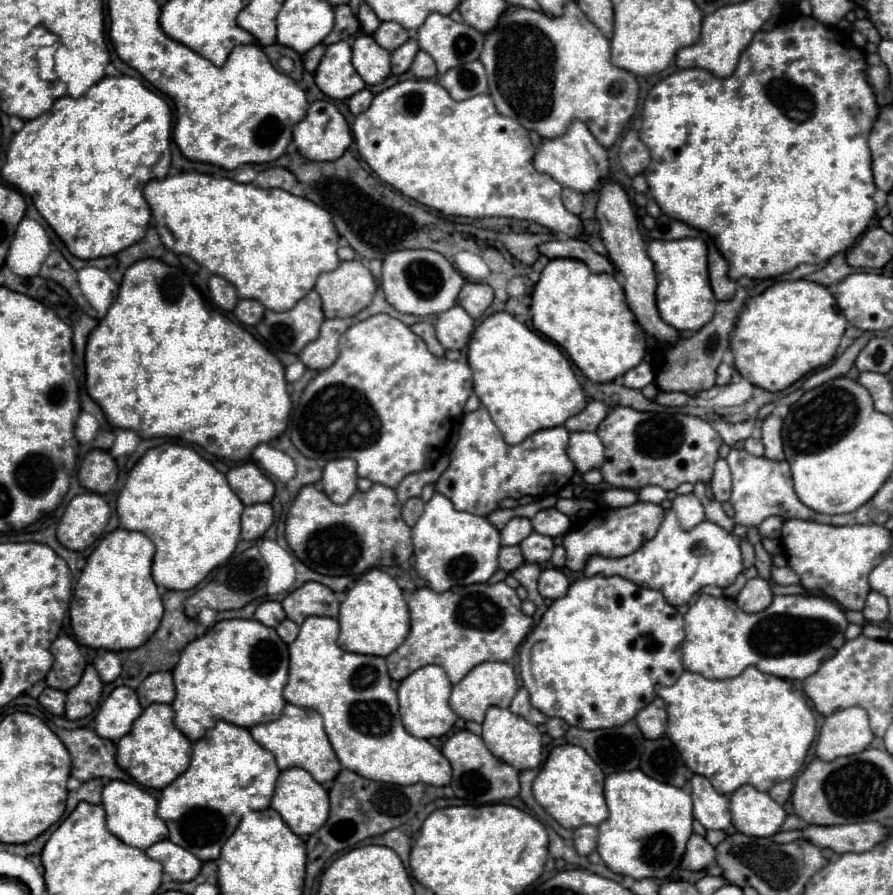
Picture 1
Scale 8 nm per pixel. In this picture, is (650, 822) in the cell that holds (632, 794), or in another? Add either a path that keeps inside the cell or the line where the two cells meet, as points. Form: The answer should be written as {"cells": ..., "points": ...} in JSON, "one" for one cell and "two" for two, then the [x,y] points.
{"cells":"one","points":[[647,824]]}

